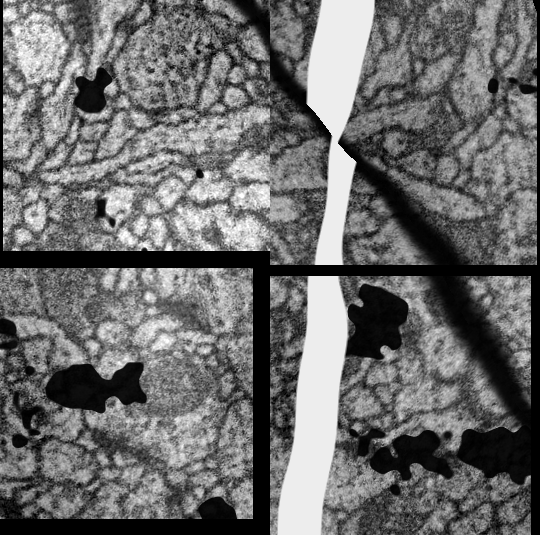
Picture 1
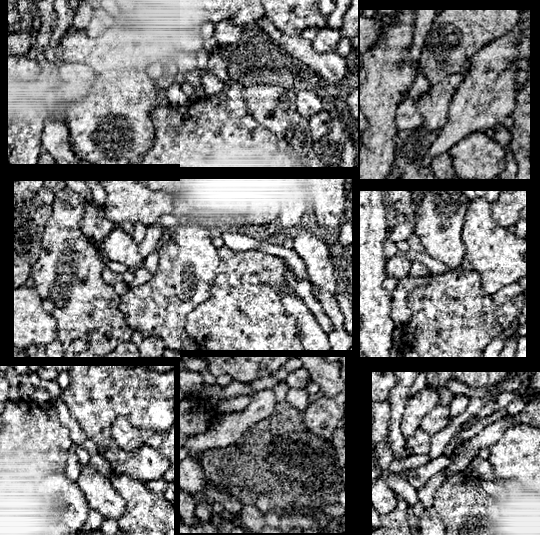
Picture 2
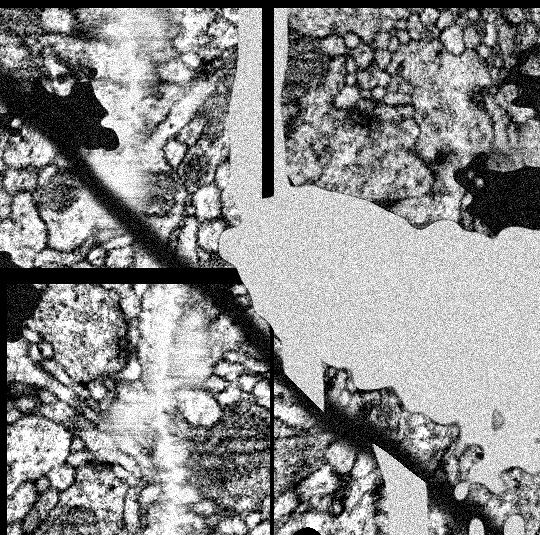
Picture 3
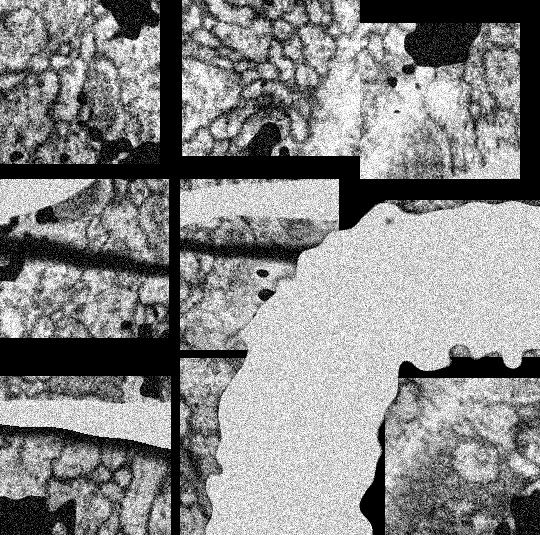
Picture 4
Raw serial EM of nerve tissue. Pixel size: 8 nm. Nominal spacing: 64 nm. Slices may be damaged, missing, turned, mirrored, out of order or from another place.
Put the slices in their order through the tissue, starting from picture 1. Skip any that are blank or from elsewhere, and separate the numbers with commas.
1, 3, 2, 4

